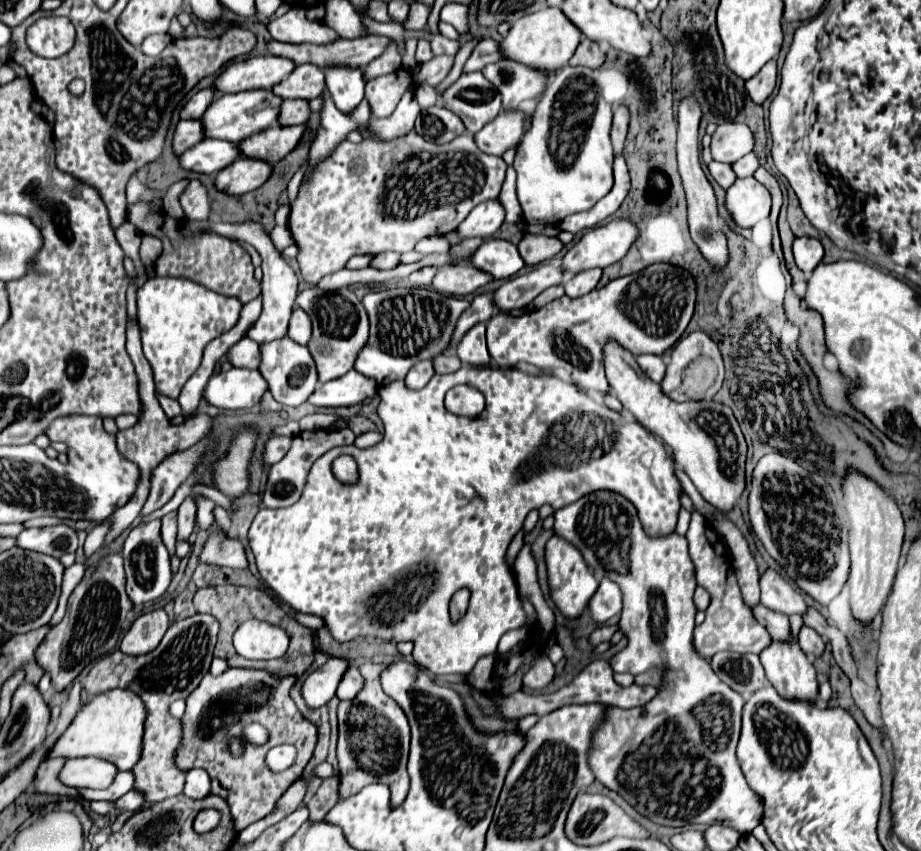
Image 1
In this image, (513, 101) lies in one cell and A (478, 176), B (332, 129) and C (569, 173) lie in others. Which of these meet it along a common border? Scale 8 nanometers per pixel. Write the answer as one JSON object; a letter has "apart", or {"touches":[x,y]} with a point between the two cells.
{"A":"apart","B":"apart","C":{"touches":[546,85]}}

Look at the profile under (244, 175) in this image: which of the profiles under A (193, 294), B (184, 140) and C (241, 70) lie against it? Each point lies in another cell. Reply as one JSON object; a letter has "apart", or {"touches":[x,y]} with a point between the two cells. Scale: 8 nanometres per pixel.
{"A":"apart","B":"apart","C":"apart"}

